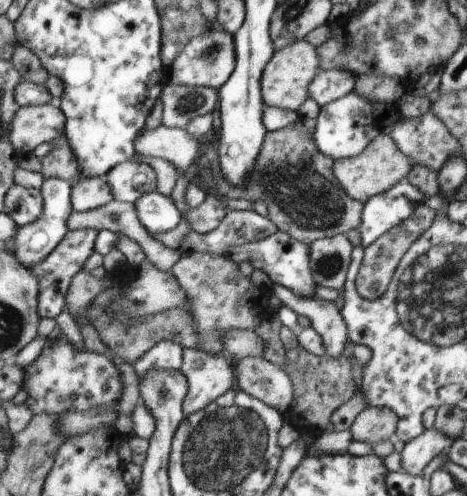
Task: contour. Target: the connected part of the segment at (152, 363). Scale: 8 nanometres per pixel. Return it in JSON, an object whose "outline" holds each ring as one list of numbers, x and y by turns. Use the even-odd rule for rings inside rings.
{"outline":[[174,340,160,341,156,346,149,347,148,352,134,362,133,367,139,378,144,378,150,370,180,370,184,348]]}

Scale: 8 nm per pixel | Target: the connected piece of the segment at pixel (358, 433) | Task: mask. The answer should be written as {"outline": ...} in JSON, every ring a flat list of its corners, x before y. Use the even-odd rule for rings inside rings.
{"outline":[[366,407,355,418,350,432,353,440,366,442,370,446,384,440,394,440,398,416,390,408]]}

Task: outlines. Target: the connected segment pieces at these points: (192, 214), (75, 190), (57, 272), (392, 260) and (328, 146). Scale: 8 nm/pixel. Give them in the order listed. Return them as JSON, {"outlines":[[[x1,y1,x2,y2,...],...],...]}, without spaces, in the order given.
{"outlines":[[[213,192,202,205,182,212,182,219,186,220,191,230,200,234,212,232,226,216,226,208,220,199]],[[105,175,78,179,71,185,70,200,76,212,86,212,114,200]],[[91,228,69,230,60,240,60,244,54,248,54,252,29,270,40,286,38,314,41,318,62,318,62,311,67,309,66,296,72,284,72,278,86,270,86,262,90,262,90,258,94,258,95,250,98,250,98,233,99,230]],[[422,204,404,222,398,223,398,226,391,228,388,232,382,234,380,238,372,242,372,244,364,248,364,257,355,279,356,292,358,292,362,299,374,300,375,298,380,298,388,290,388,286,394,272,396,272,399,261,402,260,402,256,406,254,410,244,422,232,426,232,432,226,436,214,437,212,432,210,432,208]],[[349,92,346,96,337,98,324,106,316,120,314,140,318,150,333,160,342,160,358,156,366,150,366,146,380,133,392,132,394,124,401,119,395,102,370,102,356,92]]]}

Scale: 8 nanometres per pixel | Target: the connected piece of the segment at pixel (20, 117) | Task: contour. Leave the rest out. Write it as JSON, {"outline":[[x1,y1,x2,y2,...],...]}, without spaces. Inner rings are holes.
{"outline":[[56,102,18,108,10,128,10,144,16,157,29,155,40,144,64,136,65,122,65,112]]}

